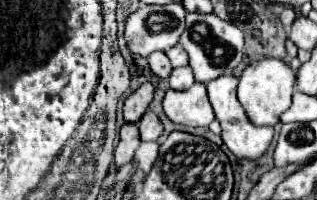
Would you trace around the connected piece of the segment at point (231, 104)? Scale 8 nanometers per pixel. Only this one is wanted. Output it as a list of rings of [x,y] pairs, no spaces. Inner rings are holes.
[[[226,74],[226,76],[216,78],[214,82],[208,82],[206,88],[208,88],[208,98],[210,98],[210,104],[212,104],[212,108],[214,108],[216,120],[218,120],[220,126],[222,126],[222,140],[224,140],[224,144],[228,146],[228,150],[230,150],[236,158],[248,158],[248,160],[260,158],[260,156],[266,152],[266,148],[270,146],[274,130],[272,130],[270,126],[252,126],[252,122],[248,122],[248,116],[246,116],[242,104],[238,102],[238,98],[236,98],[238,78]]]

